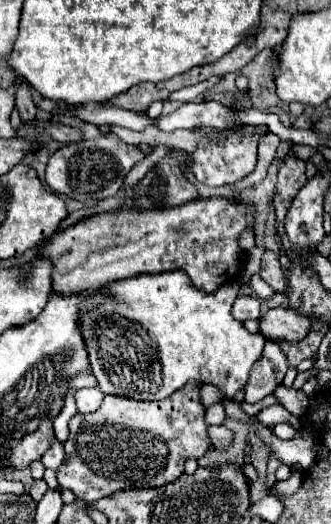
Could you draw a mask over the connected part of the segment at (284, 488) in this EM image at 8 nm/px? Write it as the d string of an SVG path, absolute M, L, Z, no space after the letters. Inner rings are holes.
M294 471L289 479L275 482L272 490L277 492L280 496L289 496L294 492L297 492L301 485L301 474L300 471Z

